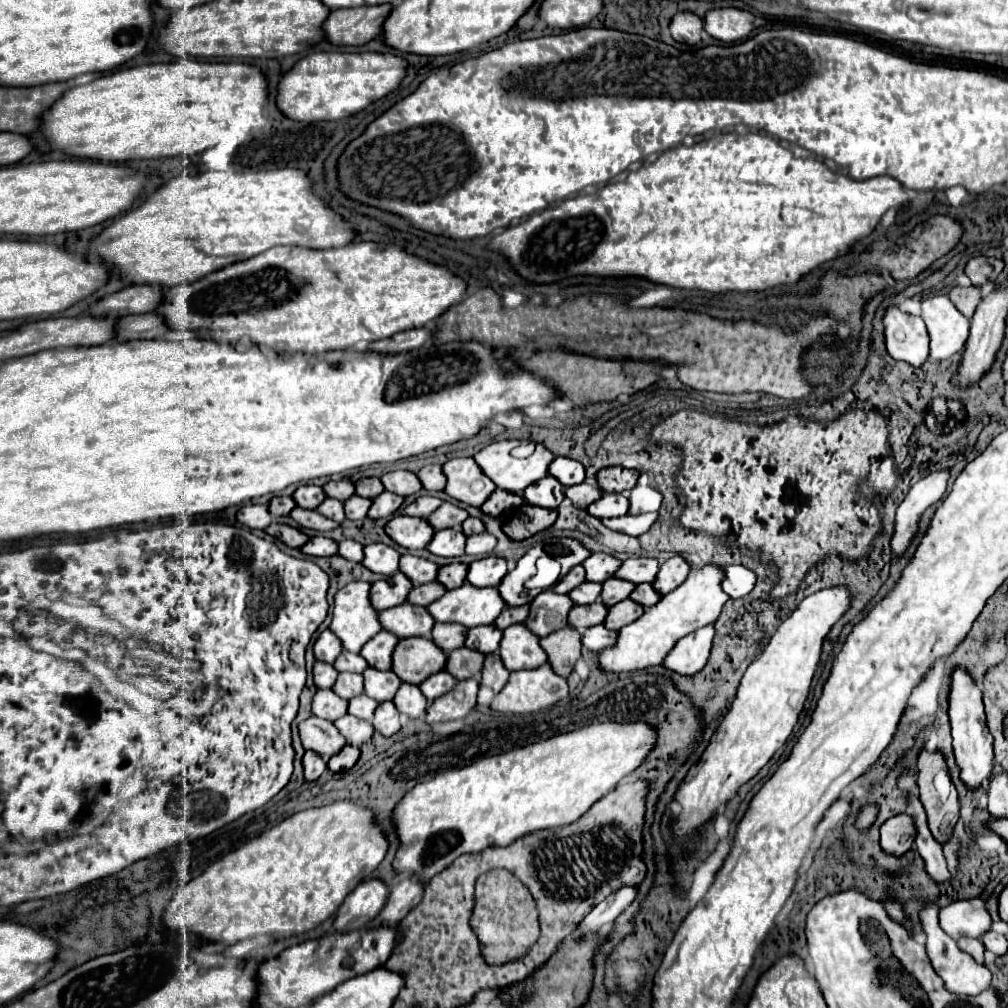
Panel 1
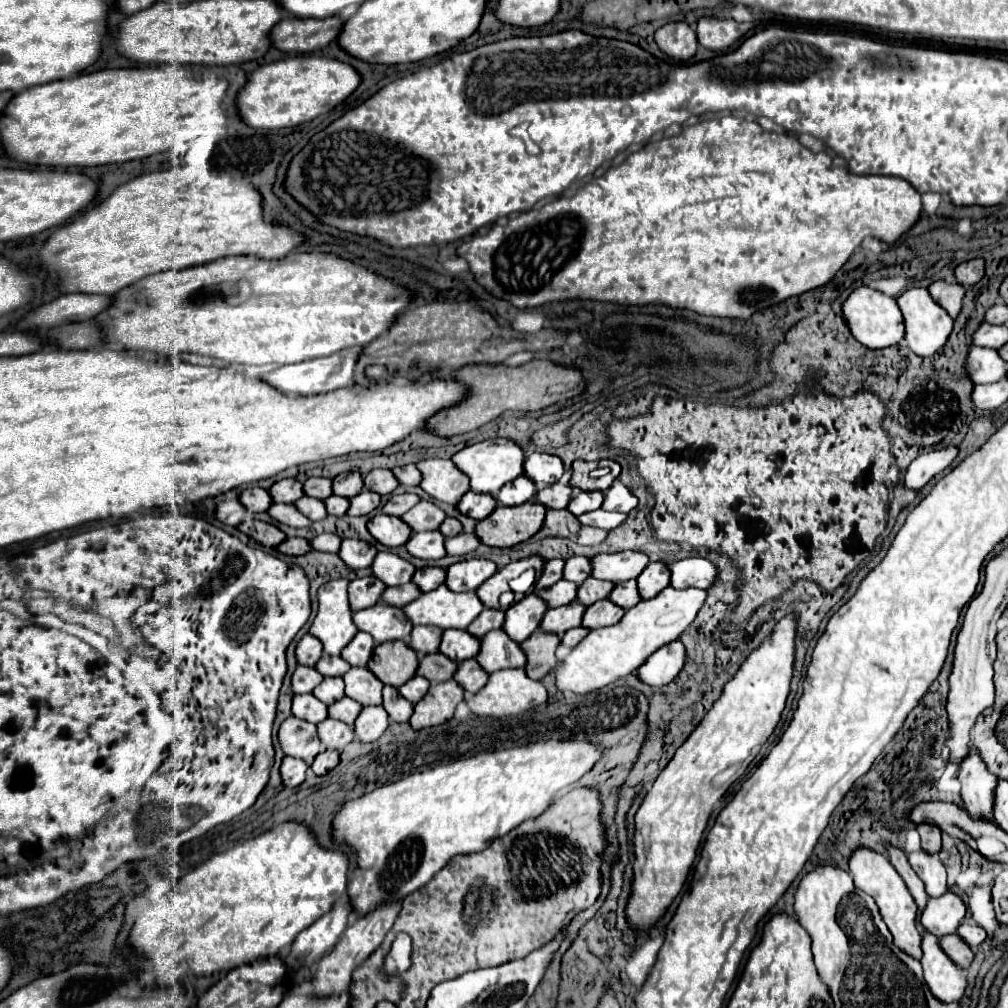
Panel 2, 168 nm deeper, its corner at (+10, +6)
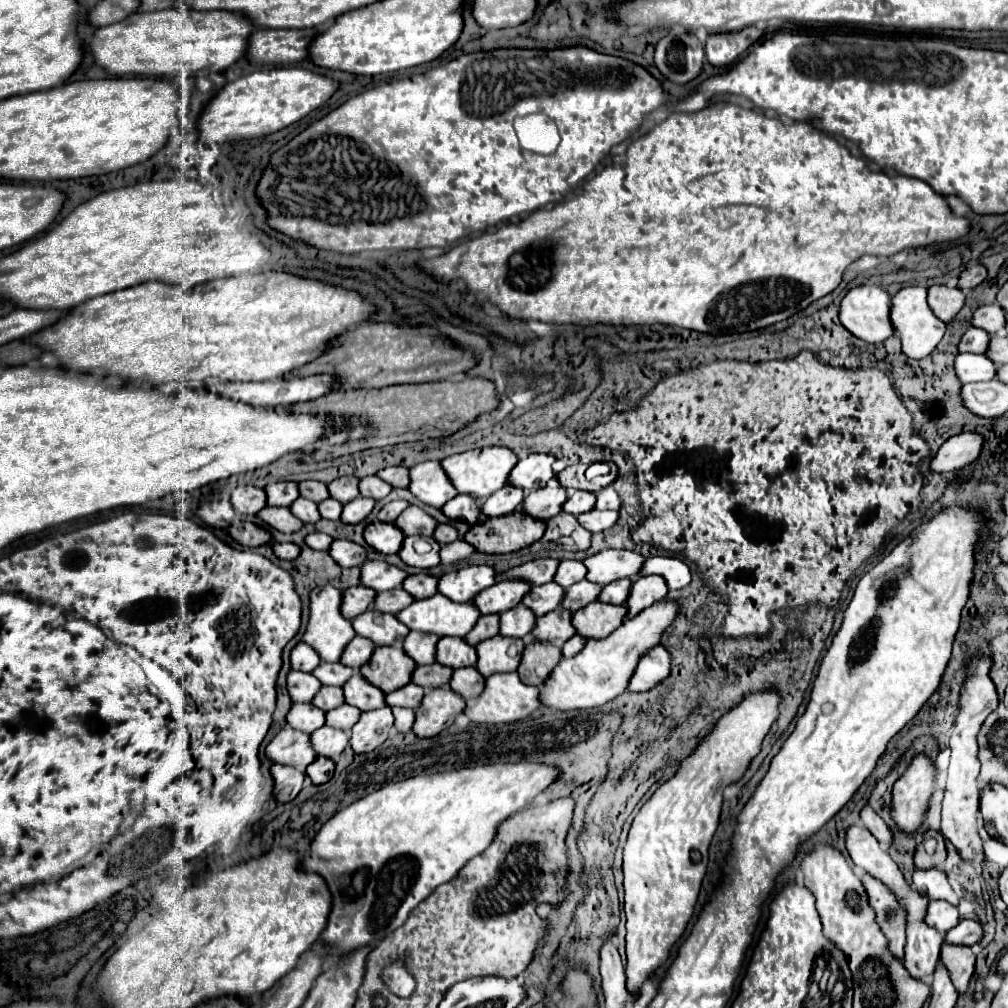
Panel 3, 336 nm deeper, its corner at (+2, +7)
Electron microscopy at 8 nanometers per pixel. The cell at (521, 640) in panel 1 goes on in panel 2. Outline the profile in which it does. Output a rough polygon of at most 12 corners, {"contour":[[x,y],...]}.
{"contour":[[504,629],[480,641],[478,665],[486,673],[524,667],[526,657]]}

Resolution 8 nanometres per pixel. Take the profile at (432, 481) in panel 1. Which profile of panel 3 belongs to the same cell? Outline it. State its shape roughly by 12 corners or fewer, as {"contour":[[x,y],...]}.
{"contour":[[404,466],[378,472],[394,488],[410,486],[410,472]]}

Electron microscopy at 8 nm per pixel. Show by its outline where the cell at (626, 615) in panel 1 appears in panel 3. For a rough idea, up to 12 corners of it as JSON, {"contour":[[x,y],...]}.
{"contour":[[588,604],[572,624],[584,638],[604,638],[626,618],[628,608]]}

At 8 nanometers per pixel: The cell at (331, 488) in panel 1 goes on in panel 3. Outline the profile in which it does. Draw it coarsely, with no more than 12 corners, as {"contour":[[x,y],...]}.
{"contour":[[318,480],[300,482],[300,496],[312,502],[330,498],[328,486]]}

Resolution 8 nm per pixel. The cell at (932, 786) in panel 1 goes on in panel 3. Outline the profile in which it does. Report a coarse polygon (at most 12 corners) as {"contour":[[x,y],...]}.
{"contour":[[926,830],[914,854],[916,868],[942,866],[944,836]]}

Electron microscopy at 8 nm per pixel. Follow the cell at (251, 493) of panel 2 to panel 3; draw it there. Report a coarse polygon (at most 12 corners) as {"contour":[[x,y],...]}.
{"contour":[[238,486],[232,506],[240,514],[266,508],[266,492],[256,486]]}

